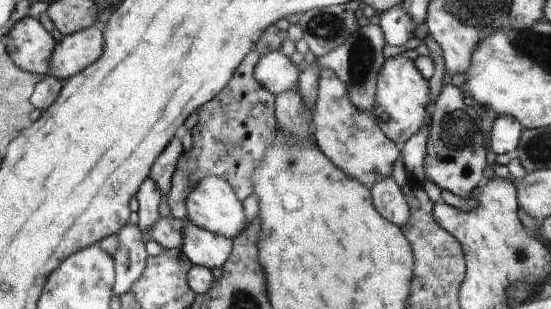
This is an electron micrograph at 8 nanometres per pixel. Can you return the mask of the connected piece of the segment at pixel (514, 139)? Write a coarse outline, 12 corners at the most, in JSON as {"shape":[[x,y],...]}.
{"shape":[[497,116],[489,132],[495,154],[515,155],[524,129]]}

